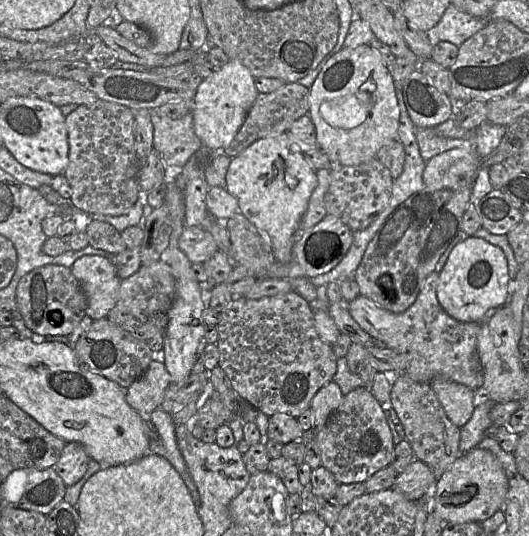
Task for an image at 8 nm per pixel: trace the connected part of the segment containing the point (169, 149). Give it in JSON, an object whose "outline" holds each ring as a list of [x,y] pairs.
{"outline":[[[150,110],[153,125],[153,148],[160,154],[166,167],[182,168],[202,146],[193,129],[192,113],[180,119],[160,117]]]}

